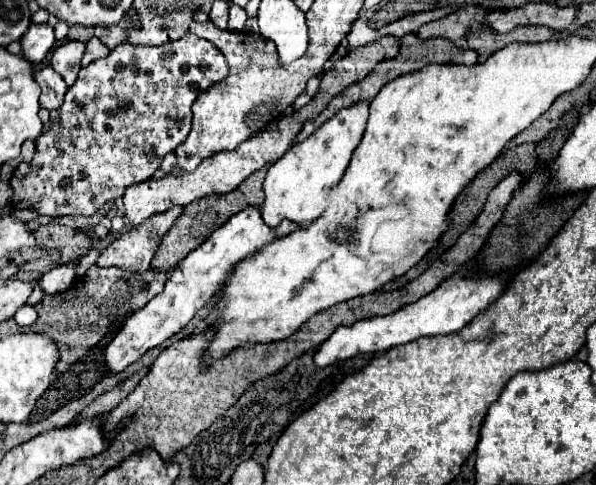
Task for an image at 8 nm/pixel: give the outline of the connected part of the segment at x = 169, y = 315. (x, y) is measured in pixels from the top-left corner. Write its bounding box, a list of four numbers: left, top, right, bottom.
[104,207,298,373]

